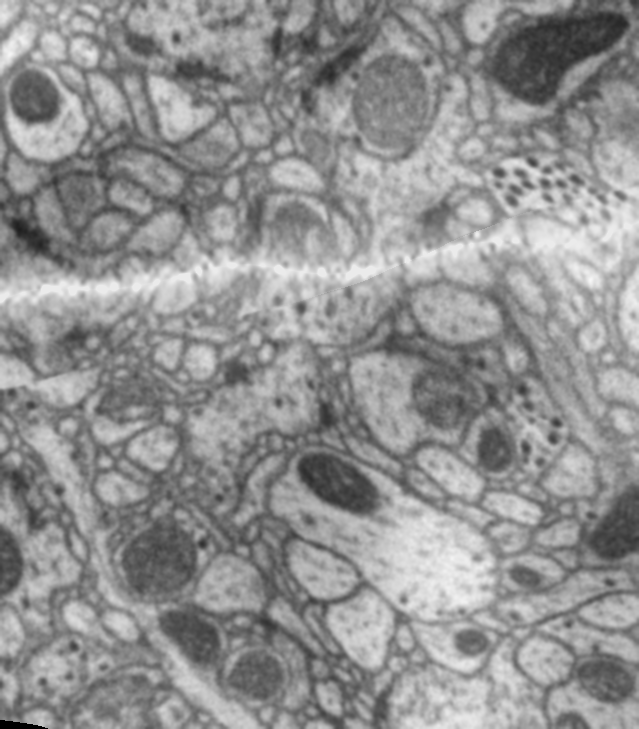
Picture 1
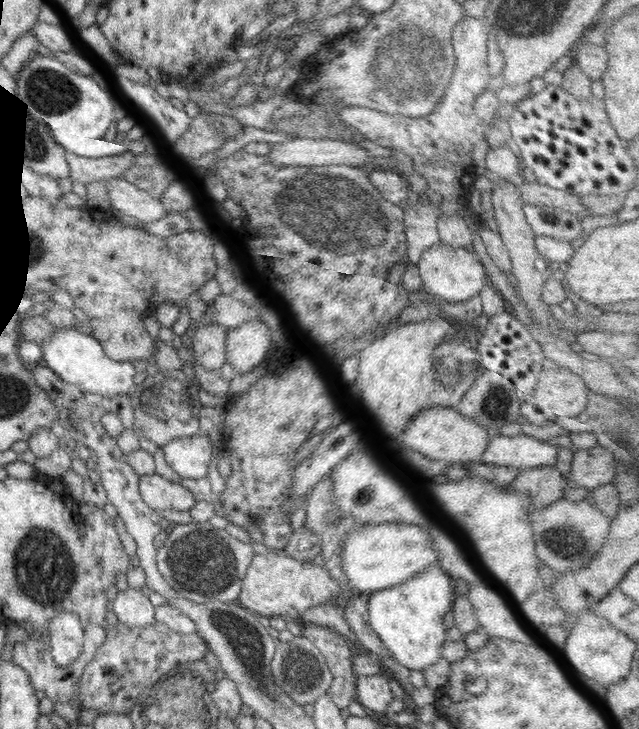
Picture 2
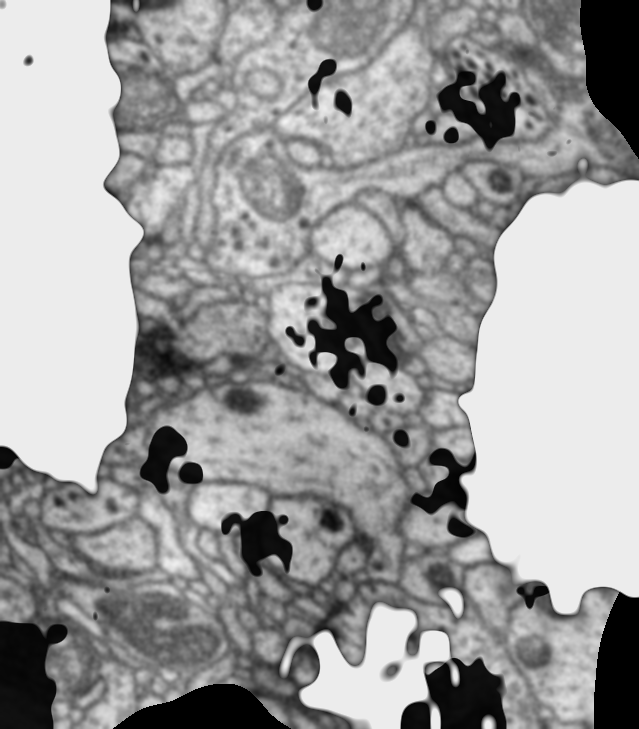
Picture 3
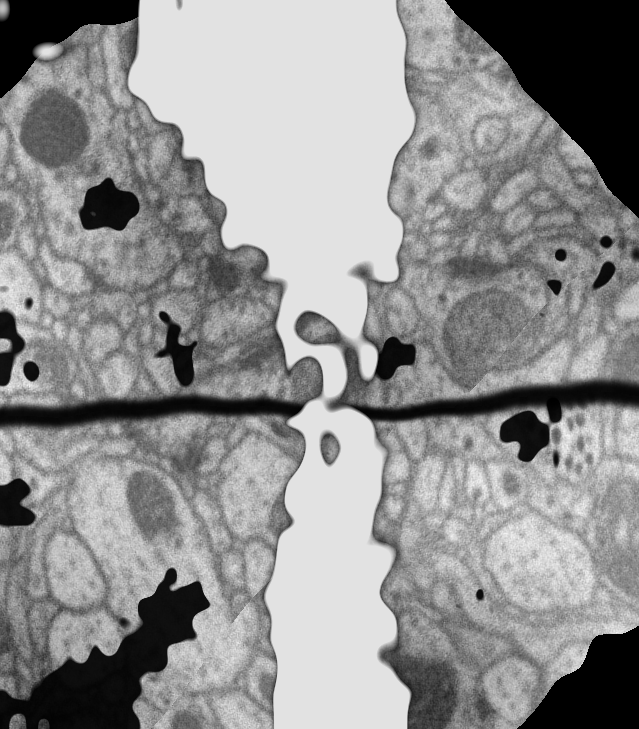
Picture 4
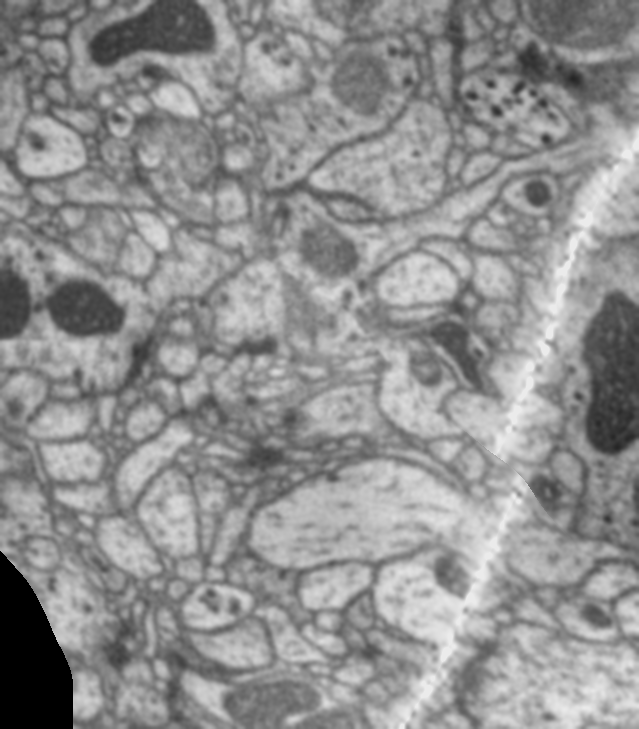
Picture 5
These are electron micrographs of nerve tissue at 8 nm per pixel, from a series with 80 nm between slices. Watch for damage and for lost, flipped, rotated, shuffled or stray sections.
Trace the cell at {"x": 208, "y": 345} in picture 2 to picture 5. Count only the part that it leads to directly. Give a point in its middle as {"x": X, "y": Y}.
{"x": 145, "y": 421}

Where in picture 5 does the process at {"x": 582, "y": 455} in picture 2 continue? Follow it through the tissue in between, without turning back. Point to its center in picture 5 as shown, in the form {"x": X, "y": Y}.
{"x": 536, "y": 447}

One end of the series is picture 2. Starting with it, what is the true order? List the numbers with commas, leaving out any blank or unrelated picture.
2, 1, 4, 3, 5

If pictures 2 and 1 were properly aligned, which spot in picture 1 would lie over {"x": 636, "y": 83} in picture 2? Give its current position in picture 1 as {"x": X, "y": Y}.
{"x": 627, "y": 154}

